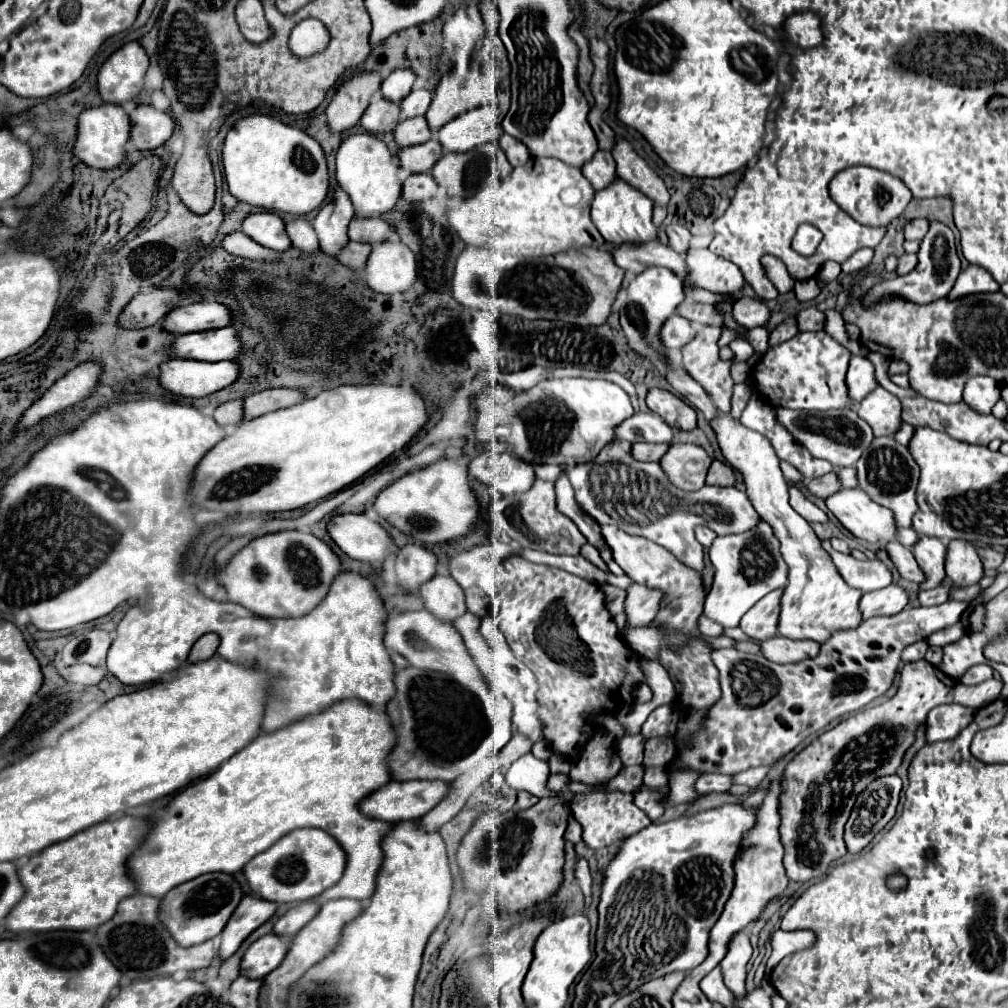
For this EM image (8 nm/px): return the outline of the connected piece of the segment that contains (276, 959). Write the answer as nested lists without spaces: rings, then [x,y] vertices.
[[[269,933],[250,945],[242,959],[242,975],[252,979],[264,979],[274,971],[290,949],[290,937]]]

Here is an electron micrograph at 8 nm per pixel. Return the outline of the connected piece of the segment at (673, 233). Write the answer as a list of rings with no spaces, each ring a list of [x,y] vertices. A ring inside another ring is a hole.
[[[668,225],[664,227],[664,233],[668,237],[668,245],[674,249],[674,251],[680,251],[680,253],[686,253],[688,249],[688,241],[690,241],[690,231],[682,225]]]

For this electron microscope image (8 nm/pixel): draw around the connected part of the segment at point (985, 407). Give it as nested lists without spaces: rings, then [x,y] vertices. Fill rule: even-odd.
[[[972,377],[964,387],[964,401],[976,413],[992,413],[992,407],[1000,401],[1002,385],[992,377]]]

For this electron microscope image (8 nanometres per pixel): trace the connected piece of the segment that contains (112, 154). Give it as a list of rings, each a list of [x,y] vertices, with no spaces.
[[[120,105],[90,107],[78,117],[78,141],[74,155],[84,163],[94,163],[96,169],[116,169],[126,159],[126,141],[130,137],[130,119]]]

